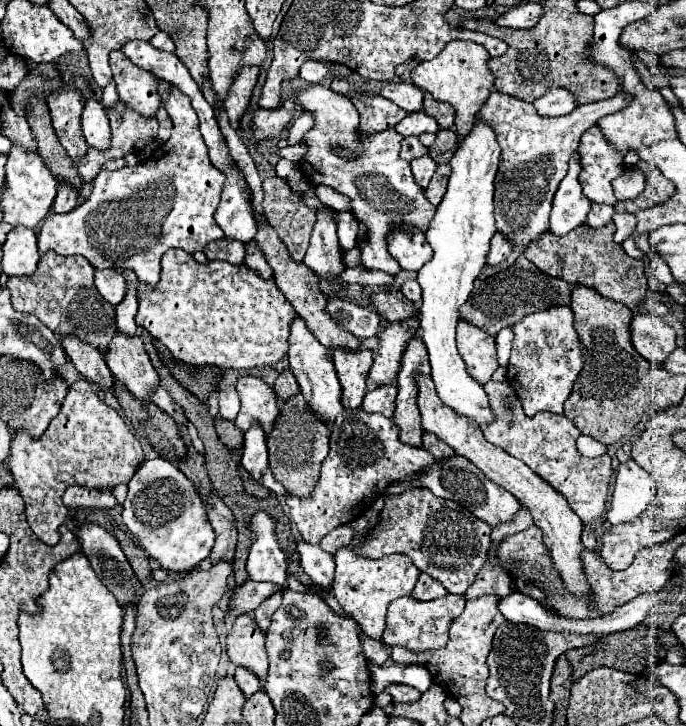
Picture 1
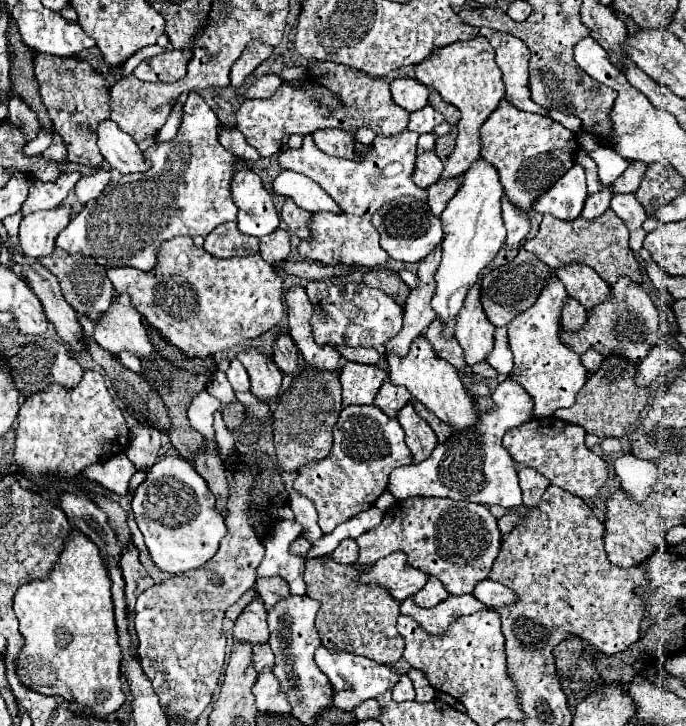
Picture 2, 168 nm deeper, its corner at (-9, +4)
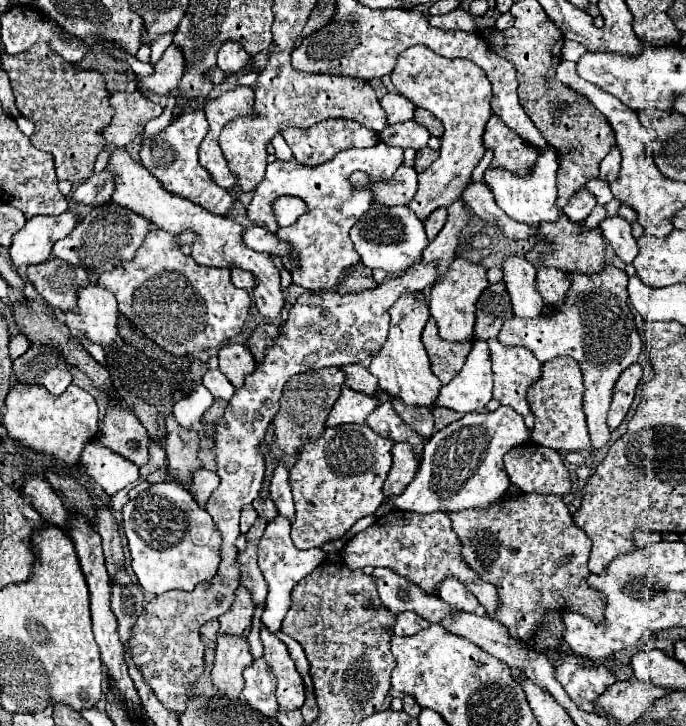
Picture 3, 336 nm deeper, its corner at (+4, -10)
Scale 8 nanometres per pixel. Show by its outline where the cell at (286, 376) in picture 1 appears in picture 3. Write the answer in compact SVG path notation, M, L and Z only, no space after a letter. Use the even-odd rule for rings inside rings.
M271 322L269 324L259 324L253 330L253 334L249 338L249 350L251 350L251 354L253 354L253 358L257 362L263 360L265 350L273 344L273 340L277 338L277 334L279 334L279 328L275 324L271 324Z

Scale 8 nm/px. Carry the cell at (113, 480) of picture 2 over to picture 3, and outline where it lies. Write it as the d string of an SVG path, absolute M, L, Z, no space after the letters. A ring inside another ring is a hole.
M93 440L85 446L85 452L81 454L81 464L109 496L117 494L129 484L133 486L139 480L137 464L117 456L117 452L109 452L109 448L105 448L99 440Z

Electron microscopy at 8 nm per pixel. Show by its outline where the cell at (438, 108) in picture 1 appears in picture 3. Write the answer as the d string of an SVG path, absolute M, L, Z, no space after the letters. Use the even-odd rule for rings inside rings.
M415 108L415 118L413 118L417 124L421 124L421 126L425 126L429 132L431 132L431 136L441 136L443 134L443 124L431 114L431 112L427 112L427 110L421 110L421 108Z

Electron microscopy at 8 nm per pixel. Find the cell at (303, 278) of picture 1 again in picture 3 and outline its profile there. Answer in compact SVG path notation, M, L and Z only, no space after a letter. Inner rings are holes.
M349 364L343 368L345 374L347 374L347 386L357 390L357 392L363 392L363 394L369 394L369 396L377 396L379 392L379 386L377 386L377 378L361 364Z

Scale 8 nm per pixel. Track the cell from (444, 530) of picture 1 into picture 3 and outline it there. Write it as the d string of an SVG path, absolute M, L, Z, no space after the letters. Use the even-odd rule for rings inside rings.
M395 510L395 512L379 518L367 530L359 532L355 538L351 538L345 544L341 556L349 568L365 568L365 566L389 568L389 570L401 574L403 578L409 578L411 582L419 584L429 594L437 592L437 584L443 578L455 576L479 600L479 604L485 608L485 612L493 614L499 604L497 588L493 588L493 584L483 582L473 570L469 570L469 566L463 562L459 550L461 550L461 542L455 536L455 532L451 530L451 520L445 512L413 514L413 512Z

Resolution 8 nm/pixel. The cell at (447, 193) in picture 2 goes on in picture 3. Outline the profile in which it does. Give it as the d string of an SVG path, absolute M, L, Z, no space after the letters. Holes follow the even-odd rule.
M437 208L437 210L425 220L425 232L427 232L429 242L433 242L435 236L441 232L445 220L447 220L447 210L445 210L445 208Z

